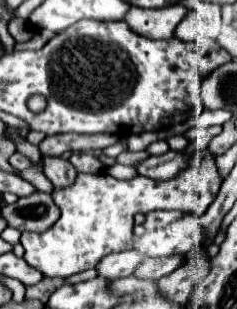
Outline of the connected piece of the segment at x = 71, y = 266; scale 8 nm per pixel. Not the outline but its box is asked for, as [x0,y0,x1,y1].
[21,148,221,278]

